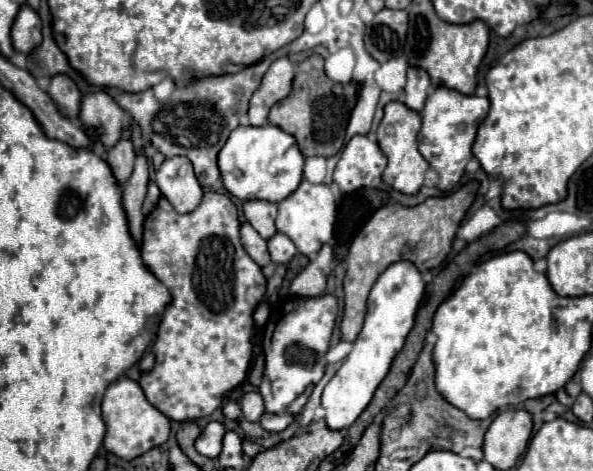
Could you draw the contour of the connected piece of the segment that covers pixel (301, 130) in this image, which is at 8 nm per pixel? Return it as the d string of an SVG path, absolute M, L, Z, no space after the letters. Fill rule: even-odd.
M322 56L306 58L294 76L292 92L286 100L280 100L270 108L268 122L292 134L298 142L298 148L304 156L324 156L330 158L344 146L344 132L348 124L348 106L350 110L356 104L354 84L334 84L324 74Z

